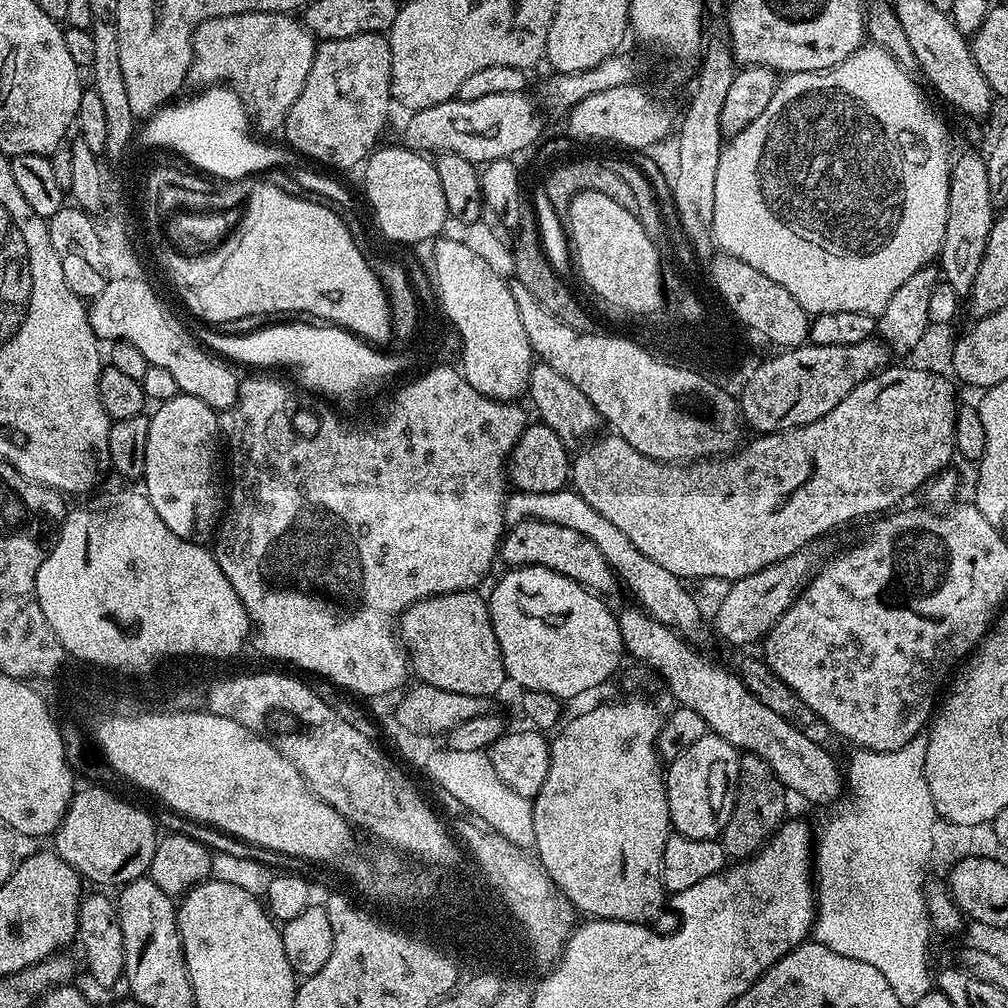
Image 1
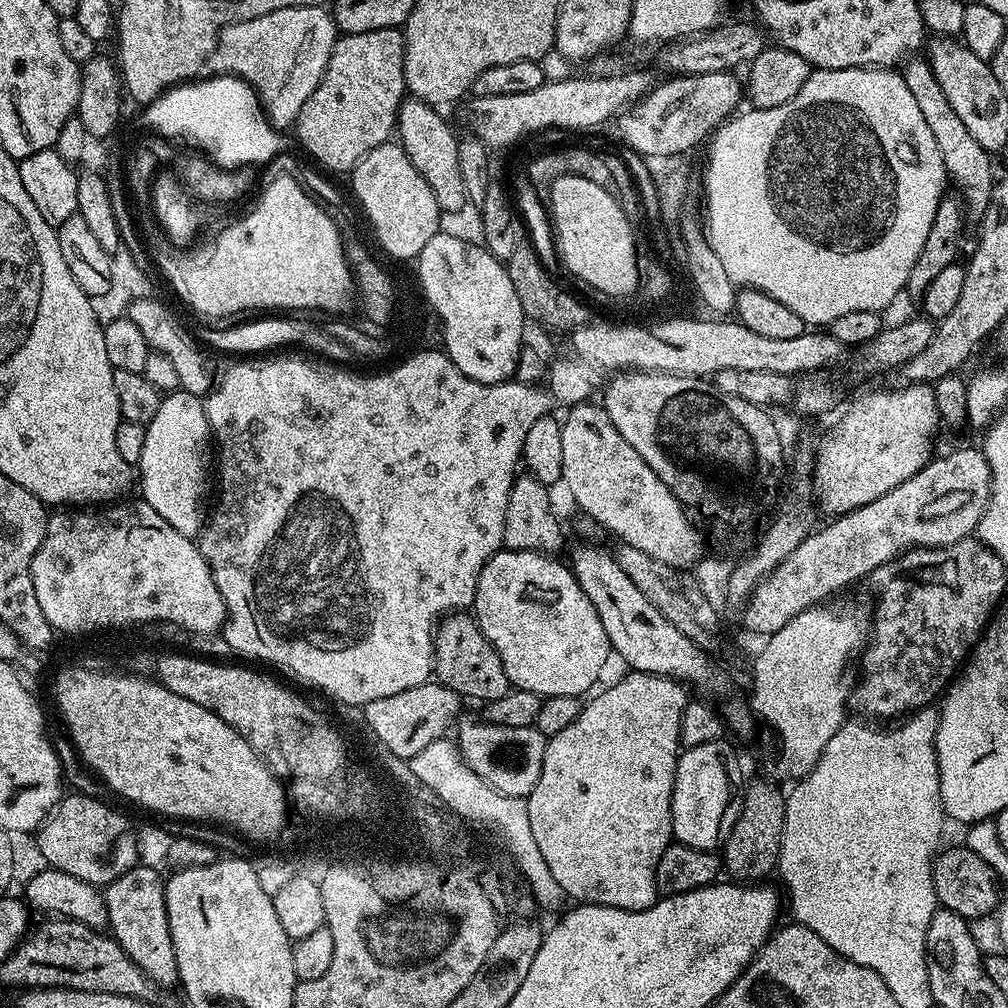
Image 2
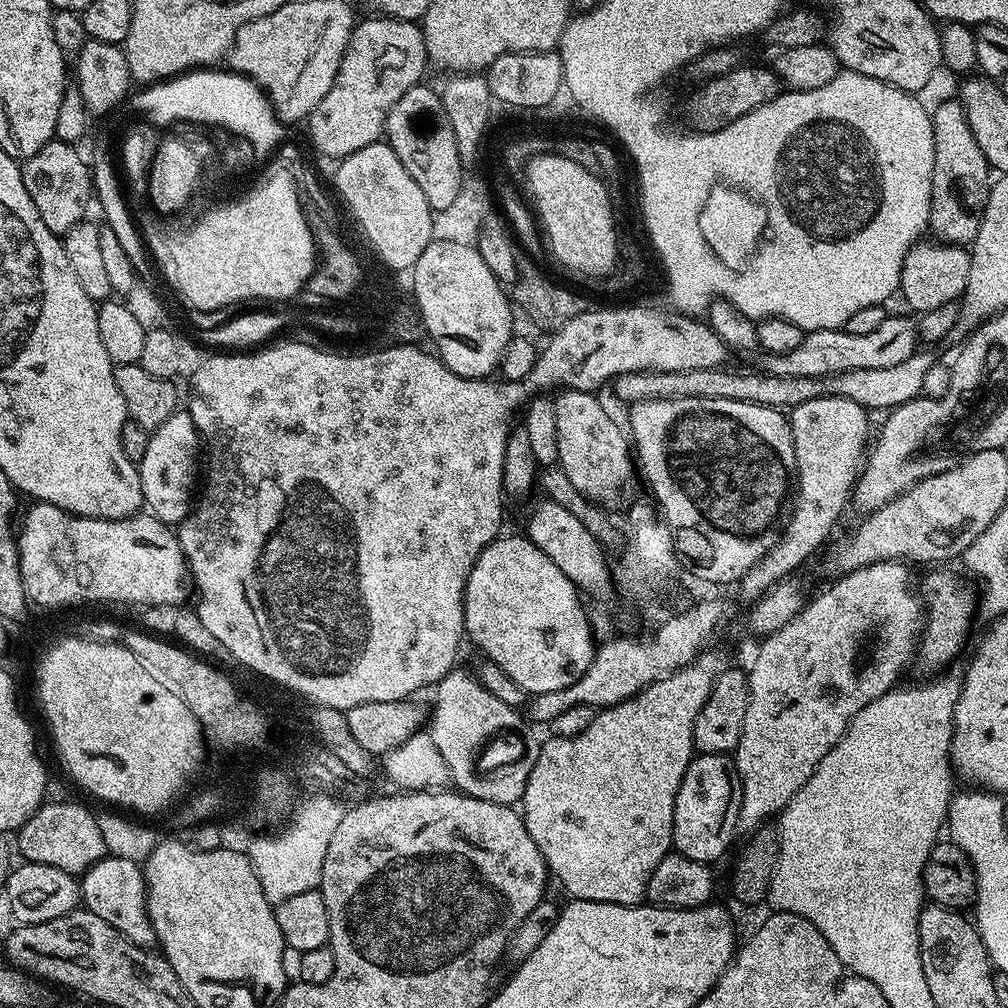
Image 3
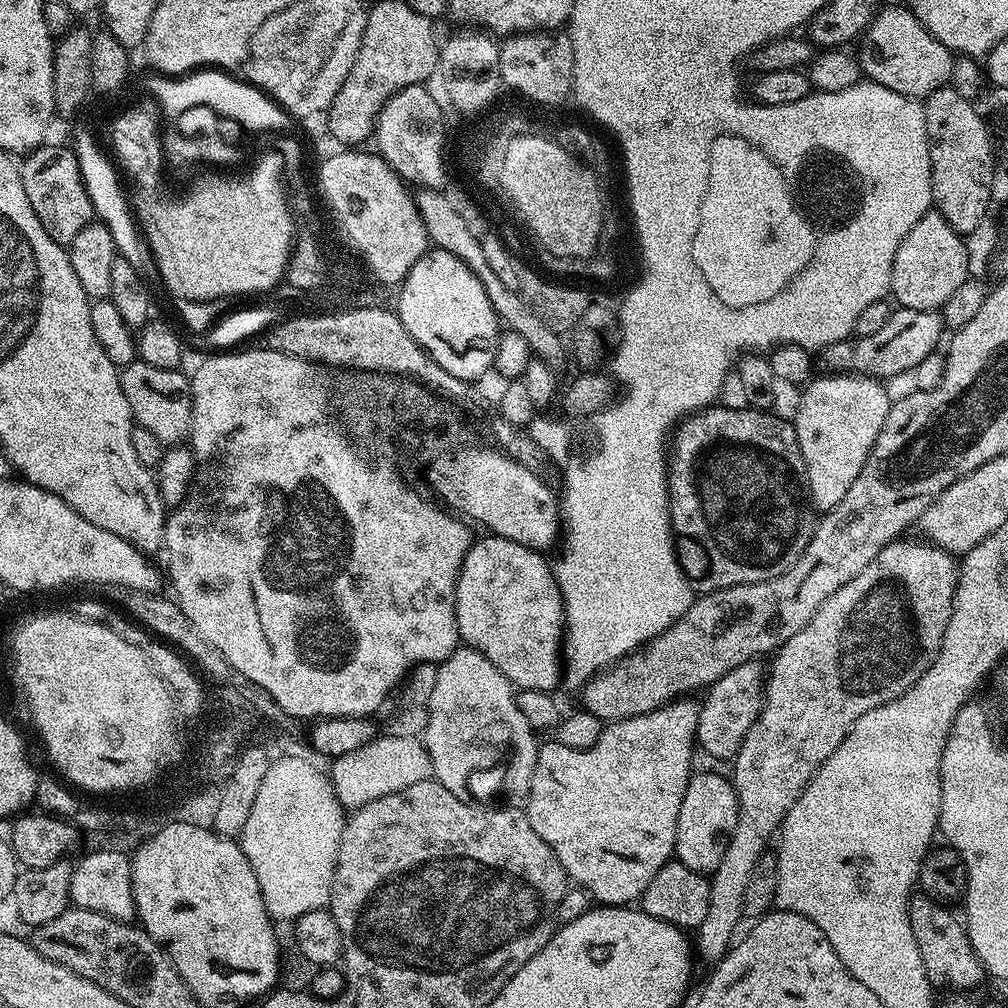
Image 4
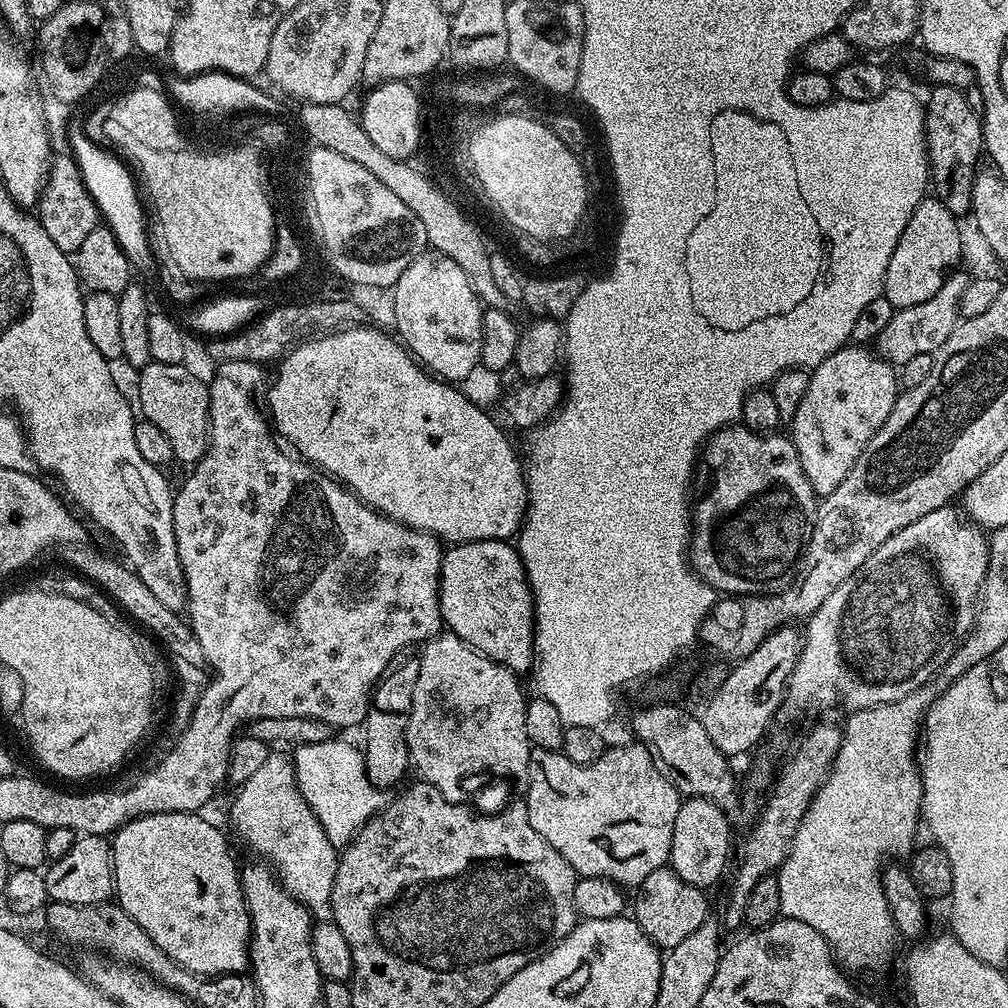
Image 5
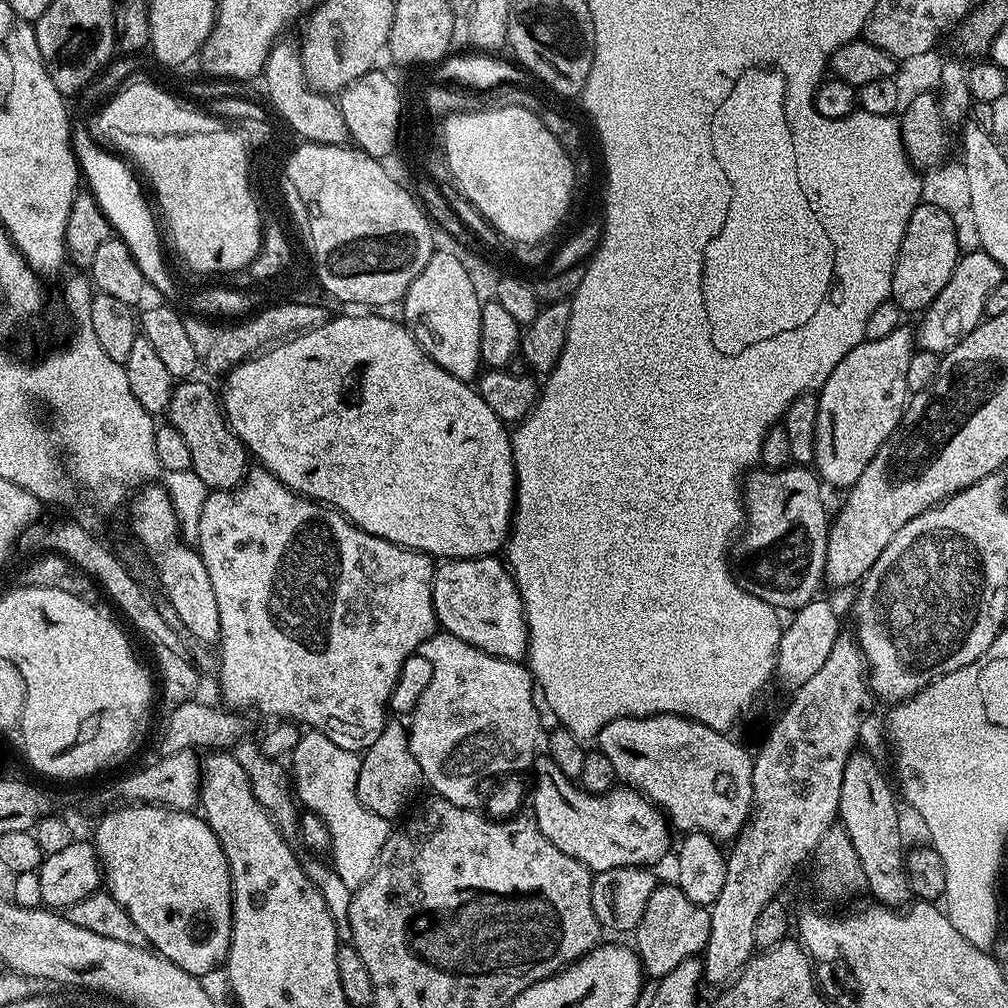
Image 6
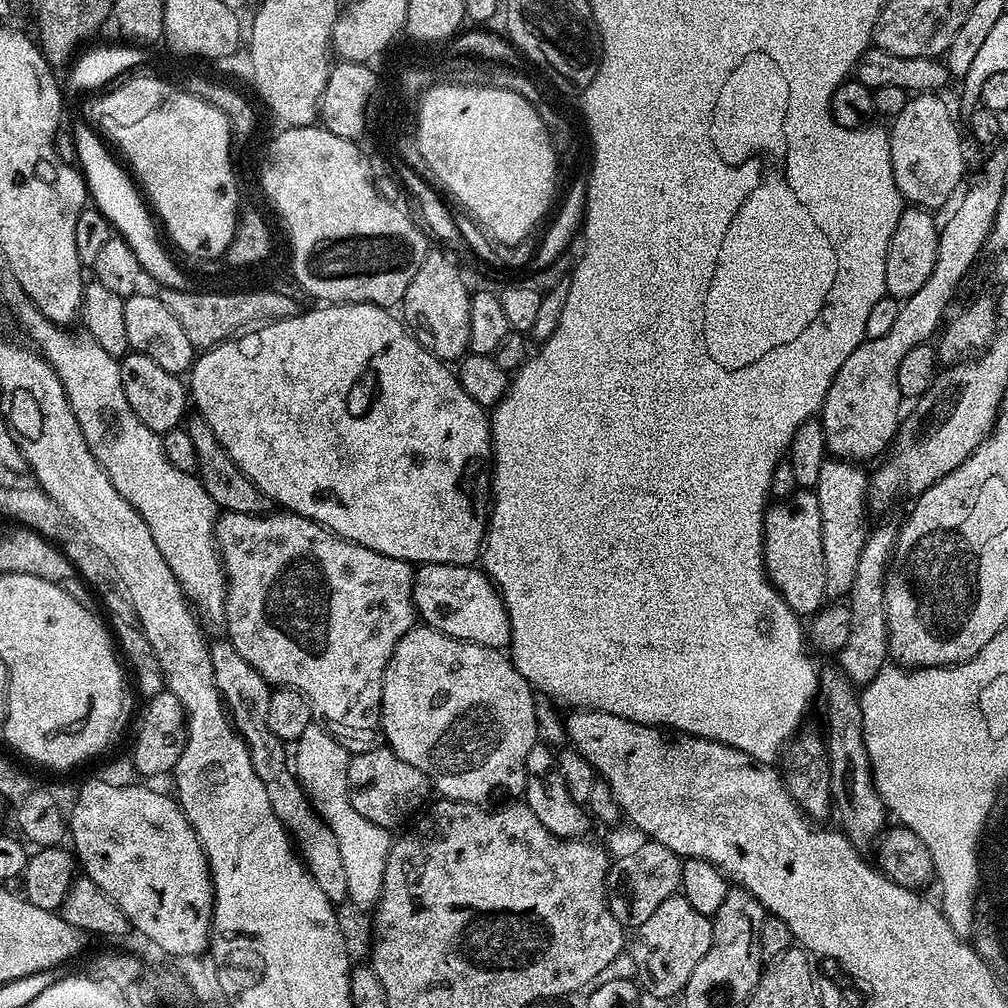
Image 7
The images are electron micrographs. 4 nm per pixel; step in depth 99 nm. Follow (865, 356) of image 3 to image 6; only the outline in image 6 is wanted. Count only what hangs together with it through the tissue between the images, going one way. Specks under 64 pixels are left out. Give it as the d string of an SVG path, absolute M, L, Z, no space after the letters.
M975 250L963 253L956 261L950 281L923 313L924 320L919 328L917 326L914 336L917 345L923 351L939 356L950 351L964 334L972 332L981 322L984 318L984 301L990 290L994 290L1005 278L1002 268L986 252Z

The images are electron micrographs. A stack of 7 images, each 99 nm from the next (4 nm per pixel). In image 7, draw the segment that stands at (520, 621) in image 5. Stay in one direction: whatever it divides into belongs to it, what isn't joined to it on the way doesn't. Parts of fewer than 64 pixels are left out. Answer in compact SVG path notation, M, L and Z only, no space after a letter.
M421 564L412 578L412 604L417 617L427 627L436 628L442 634L466 642L481 644L487 648L507 649L512 642L512 627L500 591L488 578L488 573L476 566L466 564Z

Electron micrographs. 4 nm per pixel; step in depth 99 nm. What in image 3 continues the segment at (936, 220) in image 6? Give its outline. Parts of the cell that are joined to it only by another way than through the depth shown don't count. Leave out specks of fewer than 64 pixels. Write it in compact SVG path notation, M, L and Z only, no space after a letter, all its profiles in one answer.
M924 238L906 254L906 262L902 262L898 292L901 297L904 295L904 300L913 308L913 313L919 314L935 310L937 306L946 306L946 302L951 300L959 301L966 290L966 282L970 282L969 249L958 244L941 244Z

